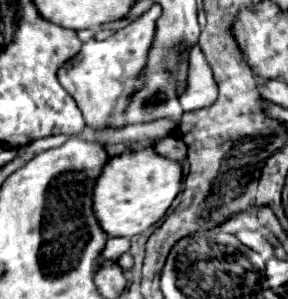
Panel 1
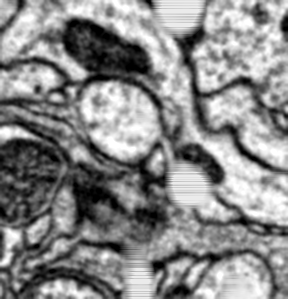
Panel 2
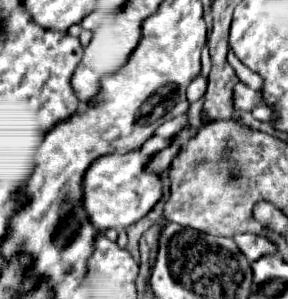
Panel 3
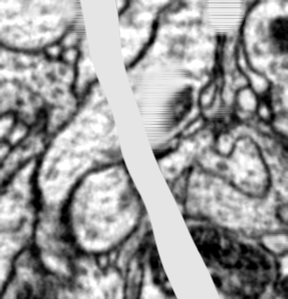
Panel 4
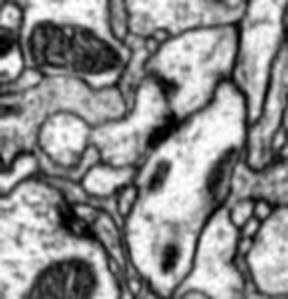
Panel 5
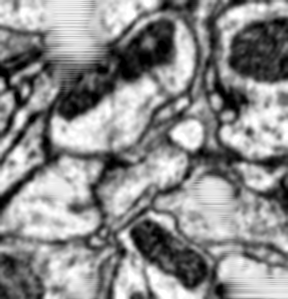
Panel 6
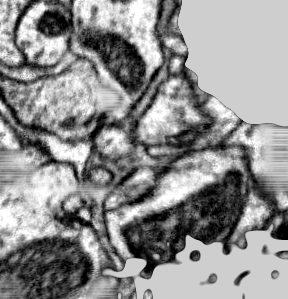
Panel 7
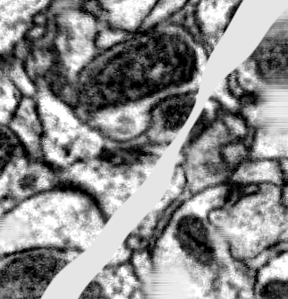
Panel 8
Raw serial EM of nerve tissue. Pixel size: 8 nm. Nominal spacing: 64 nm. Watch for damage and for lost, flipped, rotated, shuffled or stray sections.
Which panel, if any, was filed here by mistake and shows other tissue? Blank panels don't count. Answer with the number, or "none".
none

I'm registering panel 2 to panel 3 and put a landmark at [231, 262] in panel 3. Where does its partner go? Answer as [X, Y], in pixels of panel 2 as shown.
[26, 206]

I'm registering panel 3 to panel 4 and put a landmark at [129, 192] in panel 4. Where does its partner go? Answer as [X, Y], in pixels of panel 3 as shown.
[132, 182]

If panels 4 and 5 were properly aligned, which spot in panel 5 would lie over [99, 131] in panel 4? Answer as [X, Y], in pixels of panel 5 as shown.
[200, 155]

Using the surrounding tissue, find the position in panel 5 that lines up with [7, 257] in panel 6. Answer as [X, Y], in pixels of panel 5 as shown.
[229, 0]

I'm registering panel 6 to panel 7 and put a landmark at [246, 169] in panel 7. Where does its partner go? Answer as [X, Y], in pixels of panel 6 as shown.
[55, 114]

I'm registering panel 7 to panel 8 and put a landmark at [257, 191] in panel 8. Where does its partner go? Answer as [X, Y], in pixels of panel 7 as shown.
[76, 125]

